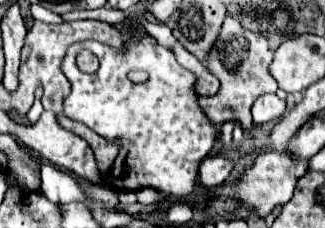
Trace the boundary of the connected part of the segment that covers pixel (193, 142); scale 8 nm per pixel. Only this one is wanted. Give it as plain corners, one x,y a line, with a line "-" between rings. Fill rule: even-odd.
151,35
127,37
123,49
113,49
99,41
81,41
81,43
73,43
69,47
69,51
63,59
61,71
73,85
71,93
63,101
63,113
67,113
69,119
73,119
73,121
85,123
89,129
93,129
101,137
105,137
109,141
119,141
117,159
113,161
111,169
105,175
105,181
111,189
139,191
139,189
151,187
151,189
165,191
173,199
185,199
193,193
195,183
197,183
197,173
199,173
199,161
203,161
209,155
209,151
213,149
213,145
217,141
219,131
215,125
211,125
211,121
207,119
207,115
203,113
203,109
197,103
197,97
199,97
195,91
197,77
177,63
177,59
169,47
159,45
157,39
-
79,49
91,49
99,57
101,69
95,75
83,75
79,71
79,67
75,63
75,55
-
133,69
147,71
149,81
139,83
139,85
131,83
127,79
127,73

